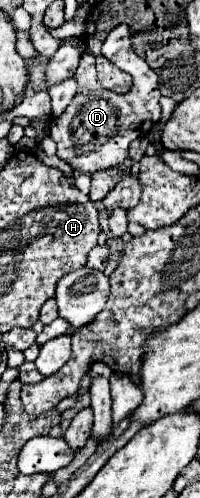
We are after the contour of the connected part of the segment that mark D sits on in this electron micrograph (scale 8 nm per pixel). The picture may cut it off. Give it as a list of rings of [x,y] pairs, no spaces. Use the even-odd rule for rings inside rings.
[[[118,24],[102,44],[102,54],[116,64],[120,70],[128,72],[134,86],[128,94],[112,94],[102,88],[96,80],[94,56],[90,52],[82,54],[80,66],[76,70],[78,92],[62,116],[52,118],[50,138],[56,142],[56,156],[68,162],[78,172],[100,172],[120,166],[128,158],[128,146],[132,140],[146,136],[152,126],[160,120],[160,88],[156,72],[134,52],[130,40],[128,24]]]

